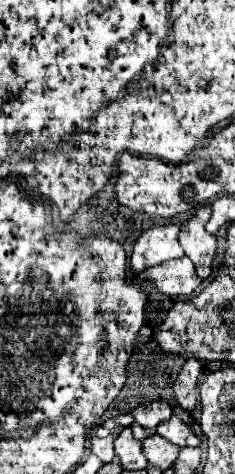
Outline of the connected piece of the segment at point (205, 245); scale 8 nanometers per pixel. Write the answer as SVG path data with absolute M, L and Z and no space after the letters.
M211 204L197 208L197 212L181 226L179 244L185 250L185 256L195 264L195 272L199 278L211 276L211 264L217 248L217 240L213 234L205 232L205 222L211 216Z

